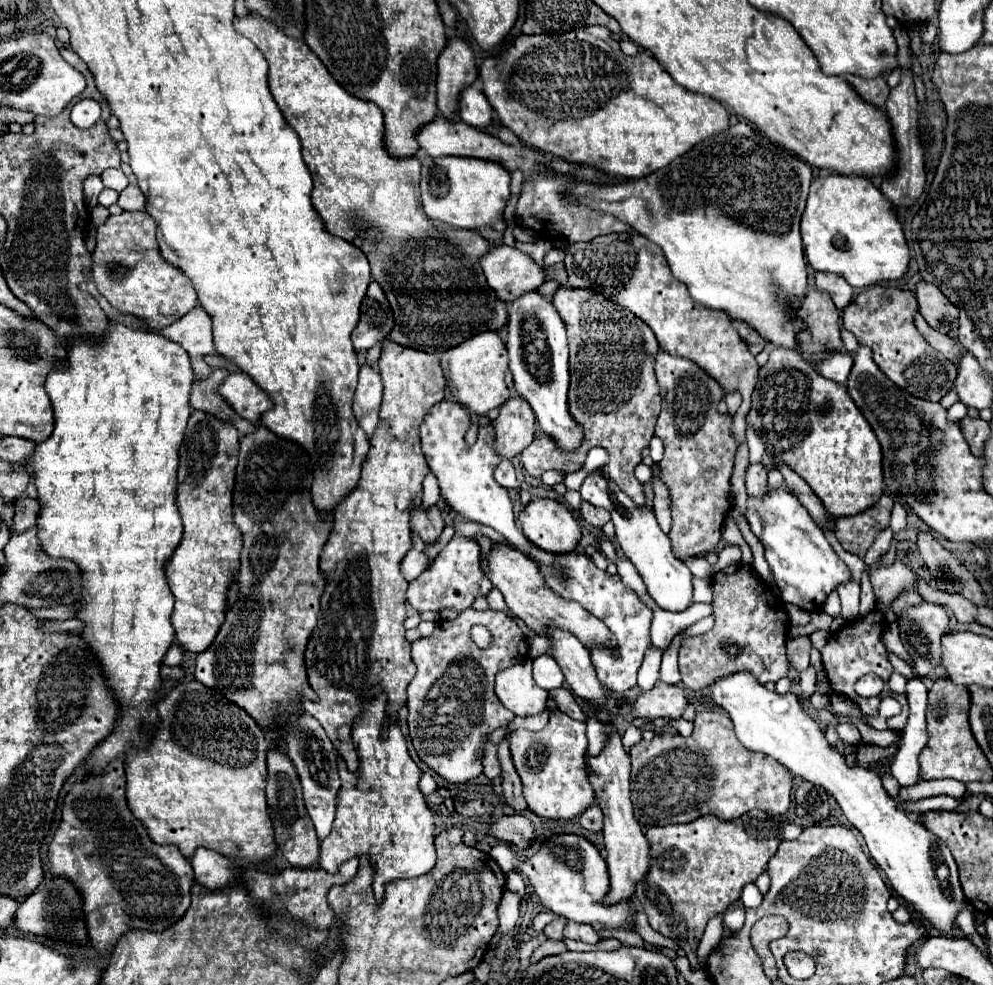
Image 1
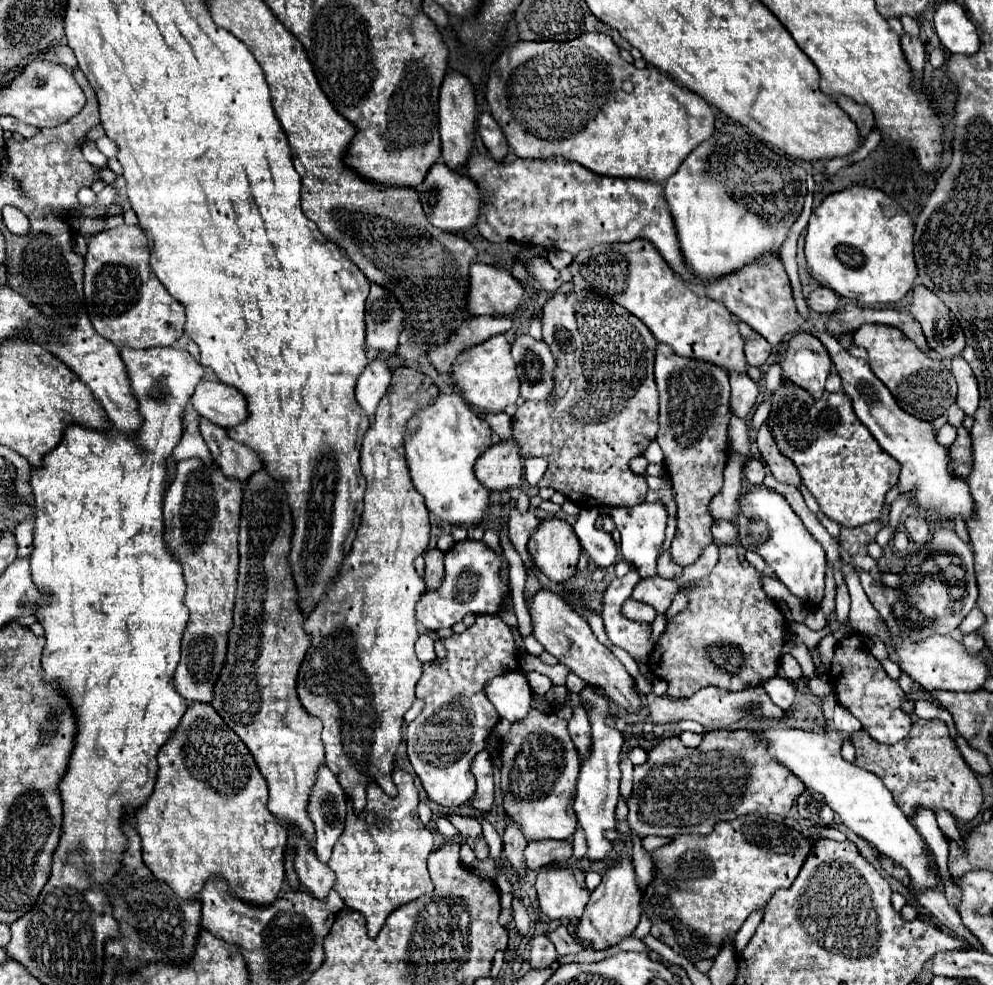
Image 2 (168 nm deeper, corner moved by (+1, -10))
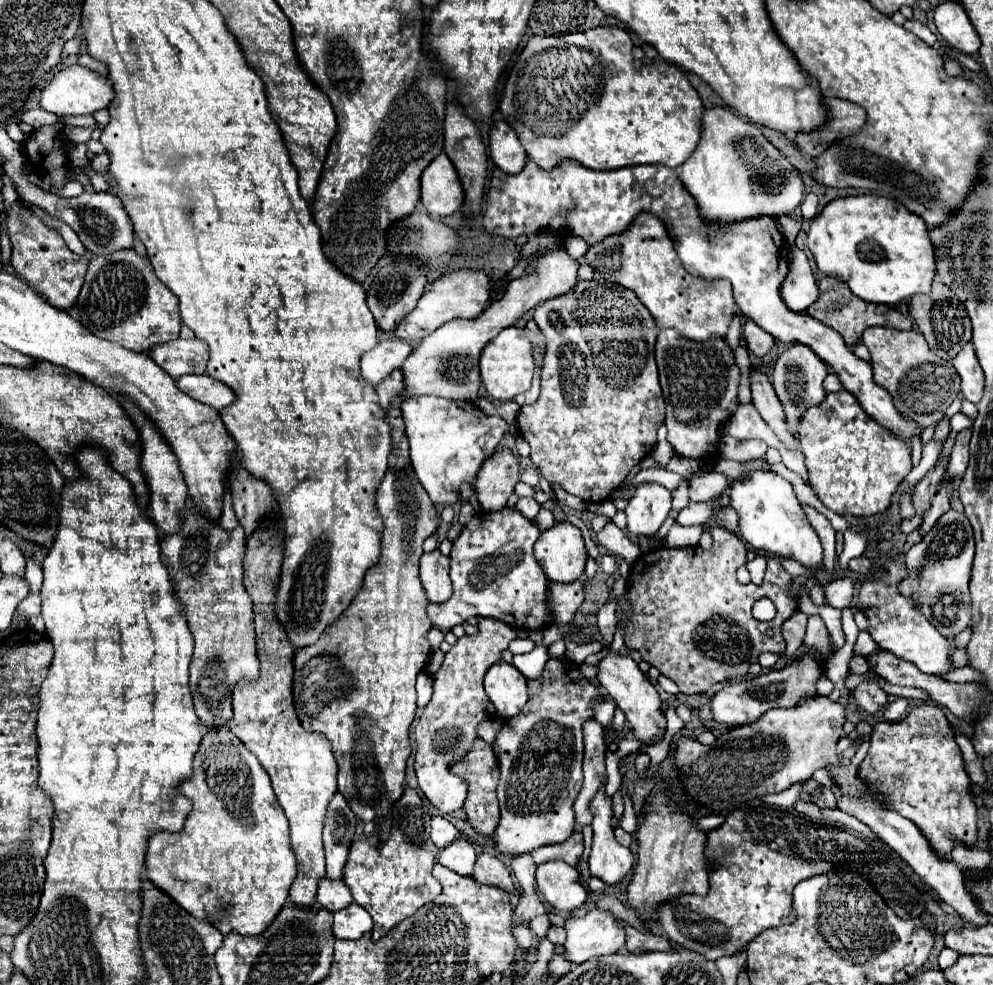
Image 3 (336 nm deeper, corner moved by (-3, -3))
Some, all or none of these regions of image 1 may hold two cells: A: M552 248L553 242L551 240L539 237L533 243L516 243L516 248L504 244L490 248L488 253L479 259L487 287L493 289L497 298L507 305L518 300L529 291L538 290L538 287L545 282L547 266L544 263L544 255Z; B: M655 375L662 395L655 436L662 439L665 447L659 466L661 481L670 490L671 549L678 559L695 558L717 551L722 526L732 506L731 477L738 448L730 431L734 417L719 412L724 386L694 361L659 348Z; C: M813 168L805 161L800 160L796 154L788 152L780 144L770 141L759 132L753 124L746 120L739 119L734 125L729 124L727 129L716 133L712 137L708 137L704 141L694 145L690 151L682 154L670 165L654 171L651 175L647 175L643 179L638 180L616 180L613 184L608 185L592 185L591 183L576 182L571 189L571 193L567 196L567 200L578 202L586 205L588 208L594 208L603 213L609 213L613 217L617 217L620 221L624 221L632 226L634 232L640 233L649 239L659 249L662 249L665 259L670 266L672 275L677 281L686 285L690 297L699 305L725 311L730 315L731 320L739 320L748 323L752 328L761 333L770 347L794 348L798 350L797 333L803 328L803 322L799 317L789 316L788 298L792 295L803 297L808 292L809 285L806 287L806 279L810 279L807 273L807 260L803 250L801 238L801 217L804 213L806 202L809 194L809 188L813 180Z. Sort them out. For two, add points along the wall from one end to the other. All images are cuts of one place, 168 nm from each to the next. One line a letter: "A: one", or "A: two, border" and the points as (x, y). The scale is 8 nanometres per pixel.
A: two, border (516, 248), (528, 255), (541, 268), (545, 269)
B: one
C: one

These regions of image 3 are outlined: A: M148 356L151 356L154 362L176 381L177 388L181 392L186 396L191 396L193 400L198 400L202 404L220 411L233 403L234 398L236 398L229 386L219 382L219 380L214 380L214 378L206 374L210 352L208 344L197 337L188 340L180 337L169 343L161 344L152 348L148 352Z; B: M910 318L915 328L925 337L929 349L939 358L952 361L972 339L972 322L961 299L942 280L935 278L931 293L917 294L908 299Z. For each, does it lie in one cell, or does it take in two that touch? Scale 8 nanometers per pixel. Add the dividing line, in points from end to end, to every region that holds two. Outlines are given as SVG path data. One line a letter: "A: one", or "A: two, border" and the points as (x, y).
A: two, border (205, 374), (185, 374), (176, 381)
B: one

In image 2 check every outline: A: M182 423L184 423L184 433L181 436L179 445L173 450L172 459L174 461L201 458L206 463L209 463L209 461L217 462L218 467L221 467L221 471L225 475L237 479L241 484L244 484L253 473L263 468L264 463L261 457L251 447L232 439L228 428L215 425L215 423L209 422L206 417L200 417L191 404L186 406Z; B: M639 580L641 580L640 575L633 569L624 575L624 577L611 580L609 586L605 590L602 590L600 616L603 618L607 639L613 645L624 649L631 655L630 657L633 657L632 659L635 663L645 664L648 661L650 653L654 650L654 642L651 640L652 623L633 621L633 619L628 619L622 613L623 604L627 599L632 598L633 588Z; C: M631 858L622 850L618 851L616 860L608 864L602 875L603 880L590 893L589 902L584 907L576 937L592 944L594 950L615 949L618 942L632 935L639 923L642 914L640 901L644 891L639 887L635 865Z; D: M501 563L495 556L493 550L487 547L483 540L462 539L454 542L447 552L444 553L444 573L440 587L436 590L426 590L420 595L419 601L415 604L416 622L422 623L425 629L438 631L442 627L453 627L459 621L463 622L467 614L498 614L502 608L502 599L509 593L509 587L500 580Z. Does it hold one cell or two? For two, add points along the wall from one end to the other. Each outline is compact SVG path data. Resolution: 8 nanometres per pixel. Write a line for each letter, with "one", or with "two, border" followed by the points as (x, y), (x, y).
A: two, border (200, 417), (197, 421), (197, 427), (210, 453), (211, 460)
B: one
C: one
D: one

